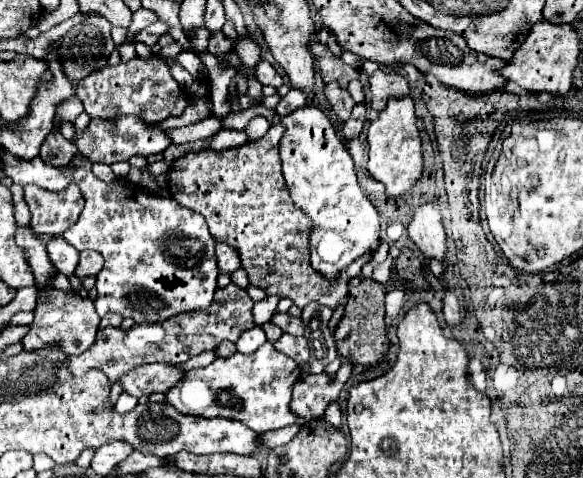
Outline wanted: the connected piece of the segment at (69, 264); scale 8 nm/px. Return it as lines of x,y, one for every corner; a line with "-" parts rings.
52,237
48,241
48,255
50,261
54,263
54,267
64,273
64,275
72,275
76,265
78,265
78,251
64,239
64,237

